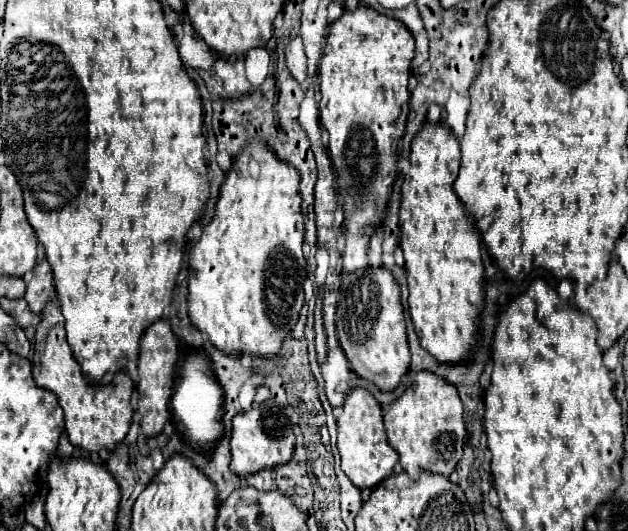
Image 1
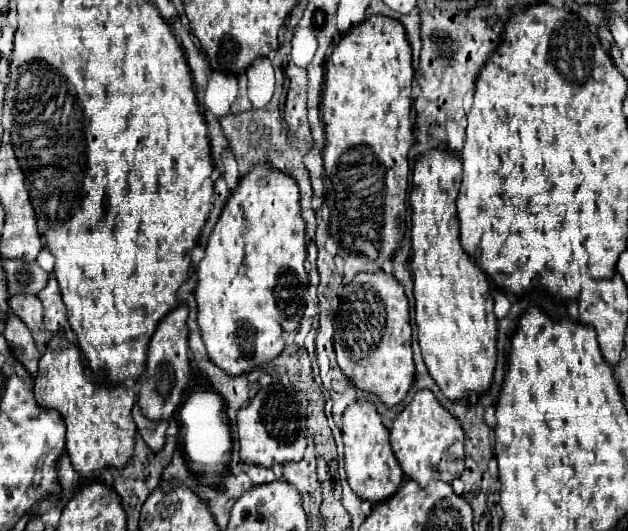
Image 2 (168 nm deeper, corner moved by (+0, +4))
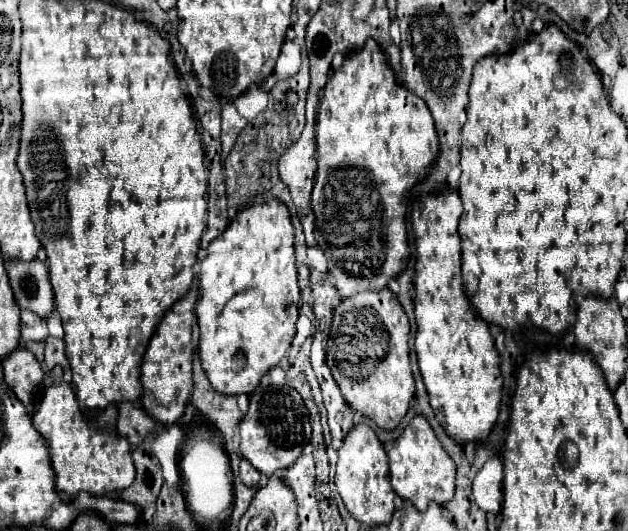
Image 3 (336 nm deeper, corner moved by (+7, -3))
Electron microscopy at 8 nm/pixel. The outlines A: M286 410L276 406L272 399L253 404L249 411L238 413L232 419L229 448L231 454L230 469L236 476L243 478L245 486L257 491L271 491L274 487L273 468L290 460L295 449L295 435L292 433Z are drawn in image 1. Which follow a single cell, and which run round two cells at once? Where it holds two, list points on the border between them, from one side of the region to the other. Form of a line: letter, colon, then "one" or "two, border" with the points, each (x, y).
A: two, border (271, 469), (263, 468), (242, 477)

